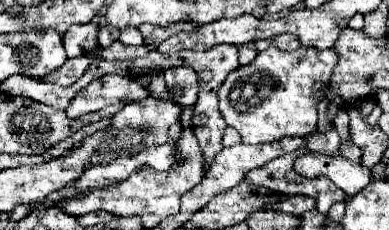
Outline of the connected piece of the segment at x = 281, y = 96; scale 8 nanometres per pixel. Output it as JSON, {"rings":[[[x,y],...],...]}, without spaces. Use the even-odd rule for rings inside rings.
{"rings":[[[269,47],[257,53],[257,59],[235,69],[221,85],[219,111],[225,123],[239,131],[245,145],[271,143],[283,137],[305,137],[317,129],[317,105],[329,91],[329,77],[337,65],[335,49],[319,51],[299,47],[285,53]]]}

